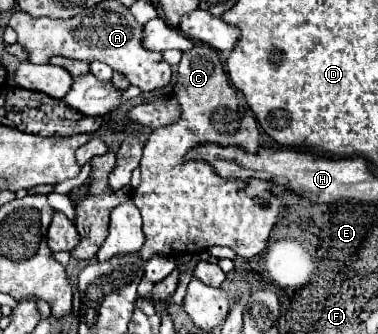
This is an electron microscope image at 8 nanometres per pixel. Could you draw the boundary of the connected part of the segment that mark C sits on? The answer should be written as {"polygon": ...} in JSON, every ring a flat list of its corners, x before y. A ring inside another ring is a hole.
{"polygon":[[204,44,186,50,178,64,178,80,172,88,172,96,178,98,180,118,172,126,160,126,150,132,146,152,142,156,142,182,132,194,132,200,144,218,146,236,146,242,140,248,138,256,142,260,150,260,152,256,184,256,182,252,196,256,212,246,228,246,244,258,260,254,266,248,272,228,278,220,284,218,284,212,288,210,282,198,272,190,276,184,272,180,256,178,252,178,250,182,238,182,238,178,224,180,208,162,190,162,184,158,192,148,202,144,234,146,250,154,256,154,260,150,260,132,256,126,256,118,240,102,234,86,224,74,218,52]]}

